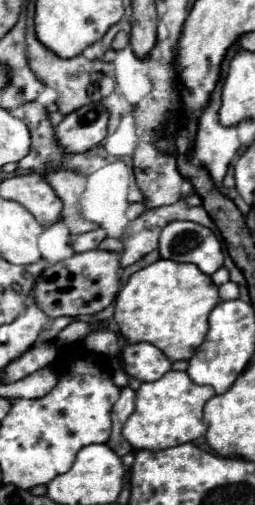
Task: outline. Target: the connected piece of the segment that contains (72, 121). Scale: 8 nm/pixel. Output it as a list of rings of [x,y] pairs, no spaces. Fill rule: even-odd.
[[[90,102],[76,112],[66,114],[66,118],[56,126],[56,138],[66,148],[66,152],[86,152],[98,146],[106,138],[110,112],[102,102]]]

